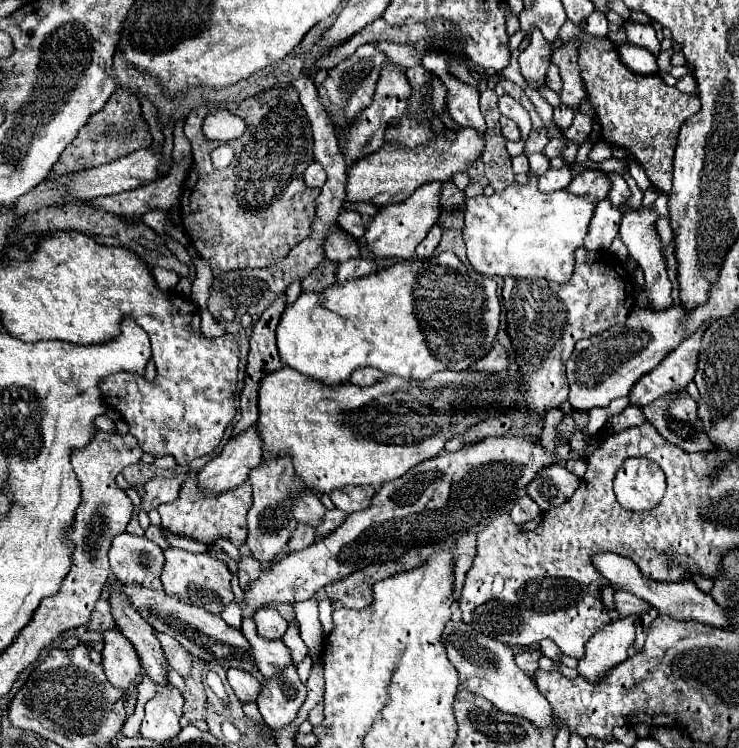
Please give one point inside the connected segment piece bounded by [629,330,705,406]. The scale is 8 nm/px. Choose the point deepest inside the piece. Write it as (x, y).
(677, 370)

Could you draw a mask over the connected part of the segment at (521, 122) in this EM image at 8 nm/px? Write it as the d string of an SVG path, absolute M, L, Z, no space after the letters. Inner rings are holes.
M503 94L503 96L499 98L499 110L501 110L501 114L505 114L507 118L511 118L511 120L517 122L523 140L527 140L527 136L529 136L529 132L531 132L529 112L527 112L515 98L511 98L509 94Z

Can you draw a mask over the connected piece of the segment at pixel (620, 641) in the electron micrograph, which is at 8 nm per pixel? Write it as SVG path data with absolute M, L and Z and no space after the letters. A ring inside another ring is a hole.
M625 616L611 622L587 642L585 656L579 660L577 672L587 682L597 684L611 668L627 658L629 646L635 642L637 616Z

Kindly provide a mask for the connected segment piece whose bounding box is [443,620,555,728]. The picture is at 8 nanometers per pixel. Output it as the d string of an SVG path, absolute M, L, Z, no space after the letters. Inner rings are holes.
M453 620L445 626L443 644L447 650L447 658L459 672L463 688L467 688L477 696L487 698L497 710L527 718L531 724L539 728L551 728L555 724L551 704L537 690L535 682L515 664L511 646L471 630L471 626L467 626L465 622L453 622Z

